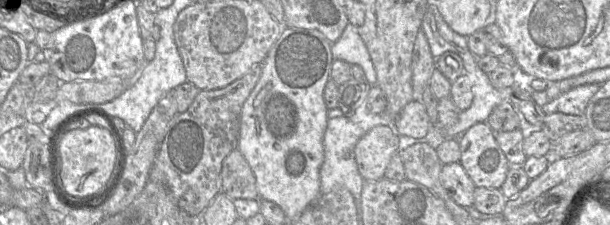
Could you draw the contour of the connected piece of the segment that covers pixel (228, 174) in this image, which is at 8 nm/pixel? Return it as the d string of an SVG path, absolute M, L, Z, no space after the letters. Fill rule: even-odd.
M238 149L233 150L223 160L221 193L232 200L259 199L254 173Z

